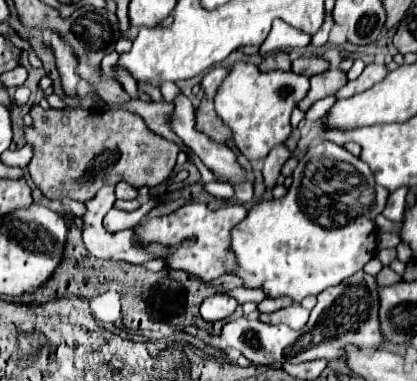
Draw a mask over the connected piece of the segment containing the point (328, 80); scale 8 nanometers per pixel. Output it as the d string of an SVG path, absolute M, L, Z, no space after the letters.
M328 69L328 71L324 71L324 73L320 73L320 75L310 77L310 91L308 91L308 95L298 103L298 109L300 109L300 111L306 111L314 101L336 93L340 87L344 87L346 81L348 81L348 79L346 79L346 73L340 71L340 69Z

